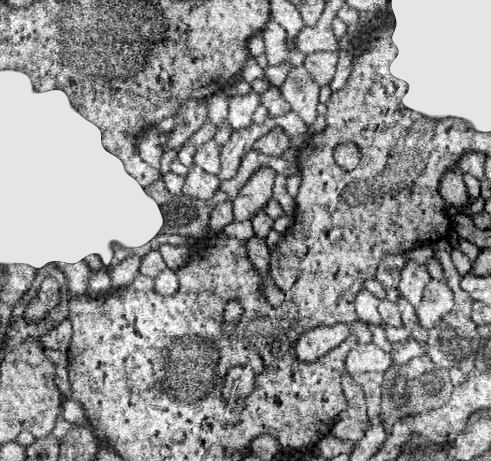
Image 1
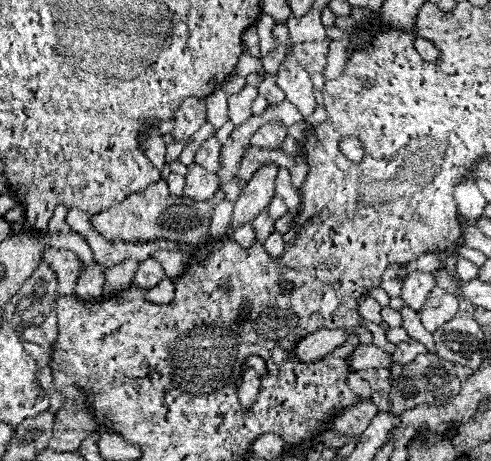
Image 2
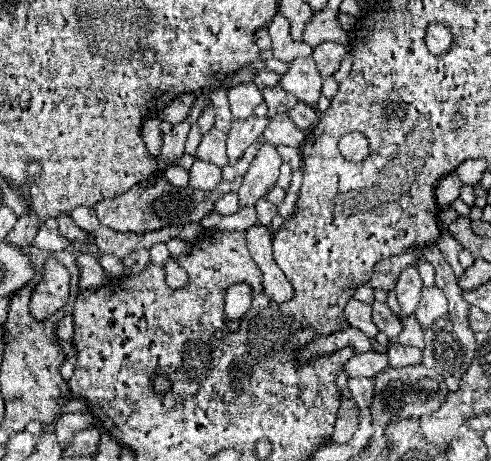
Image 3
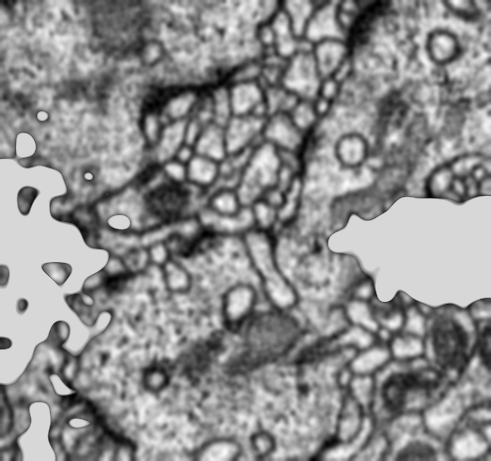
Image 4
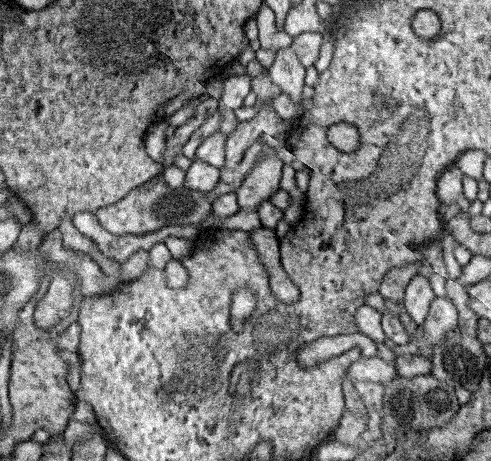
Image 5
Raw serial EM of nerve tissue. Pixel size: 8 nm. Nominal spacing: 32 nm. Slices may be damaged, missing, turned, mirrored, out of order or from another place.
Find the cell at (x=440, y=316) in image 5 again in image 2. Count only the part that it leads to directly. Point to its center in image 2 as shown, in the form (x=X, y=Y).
(x=442, y=305)

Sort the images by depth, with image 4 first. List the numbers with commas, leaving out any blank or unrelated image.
4, 3, 5, 1, 2

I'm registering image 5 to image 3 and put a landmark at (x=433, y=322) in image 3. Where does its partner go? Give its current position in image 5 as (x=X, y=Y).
(x=442, y=332)

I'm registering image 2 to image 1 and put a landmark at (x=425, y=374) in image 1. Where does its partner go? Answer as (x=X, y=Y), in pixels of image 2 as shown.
(x=432, y=368)

